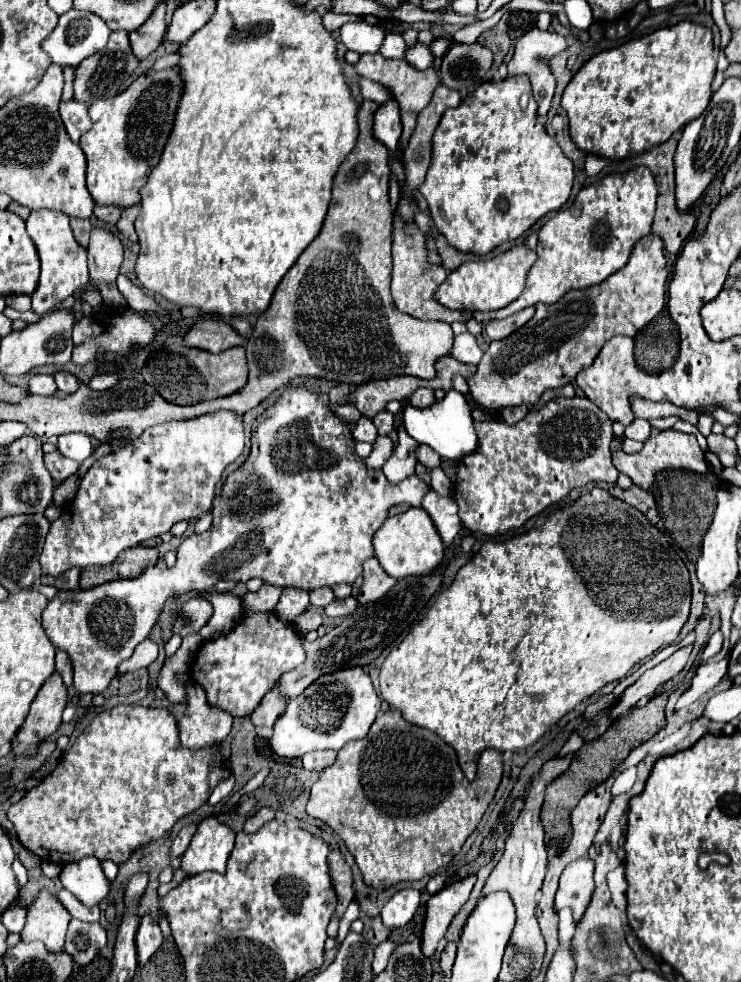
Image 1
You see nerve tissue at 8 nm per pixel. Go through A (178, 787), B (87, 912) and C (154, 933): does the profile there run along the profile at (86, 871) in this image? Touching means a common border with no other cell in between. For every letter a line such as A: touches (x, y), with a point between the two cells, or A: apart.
A: touches (84, 857)
B: touches (78, 898)
C: apart

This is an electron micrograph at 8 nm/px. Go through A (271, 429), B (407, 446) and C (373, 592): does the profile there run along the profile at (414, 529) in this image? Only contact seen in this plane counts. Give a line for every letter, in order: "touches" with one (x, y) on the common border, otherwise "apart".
A: touches (374, 534)
B: apart
C: touches (384, 570)

